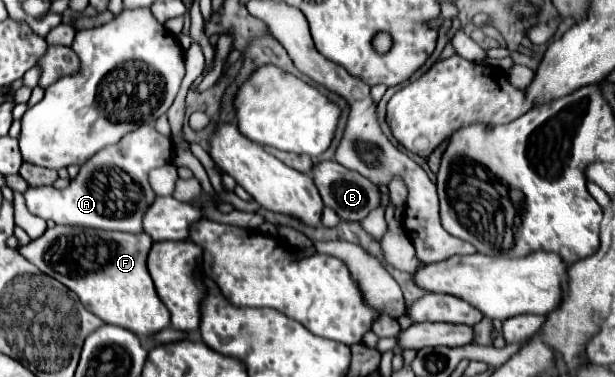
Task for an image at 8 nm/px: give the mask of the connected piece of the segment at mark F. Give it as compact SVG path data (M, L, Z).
M56 225L42 237L30 241L30 245L18 247L18 251L28 261L38 265L42 273L72 289L82 305L104 323L124 327L144 339L170 327L170 313L160 301L146 267L152 243L154 241L148 233L134 235Z

